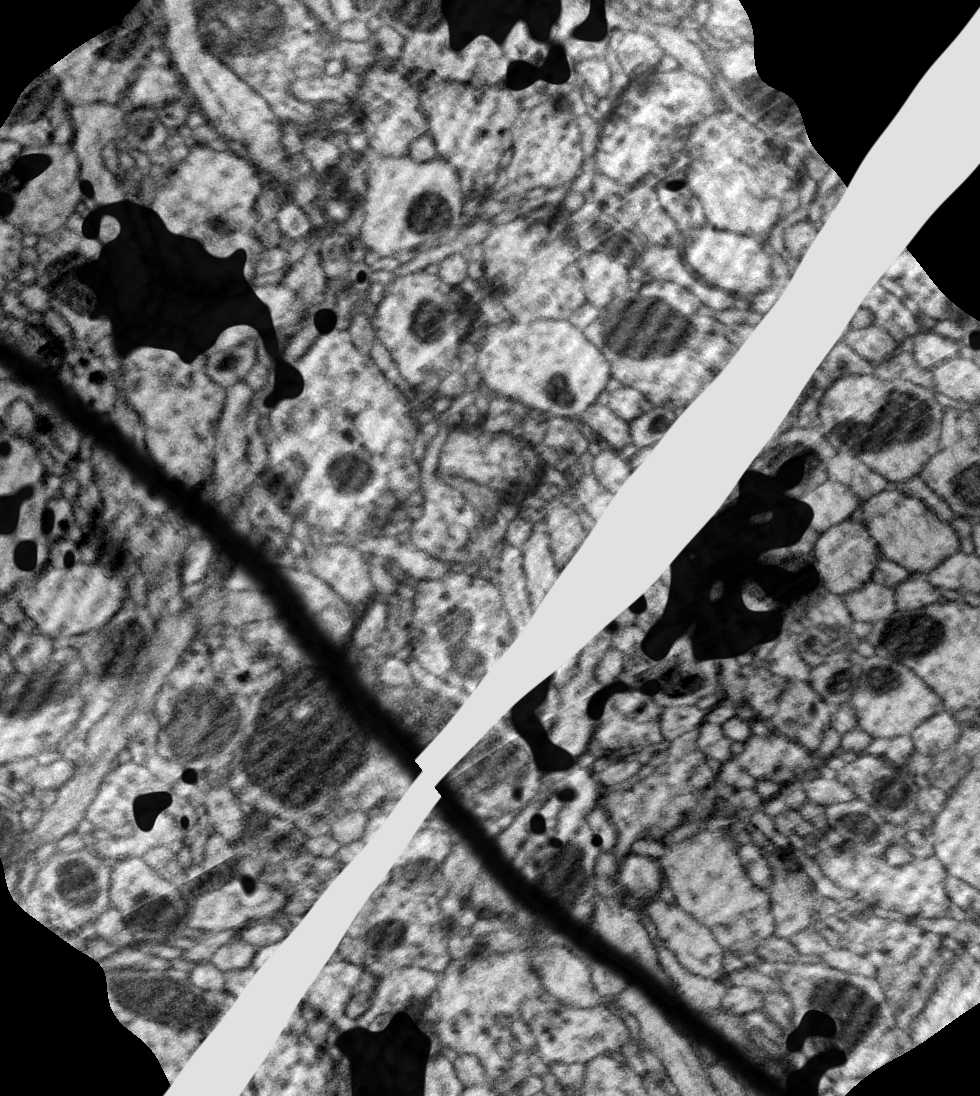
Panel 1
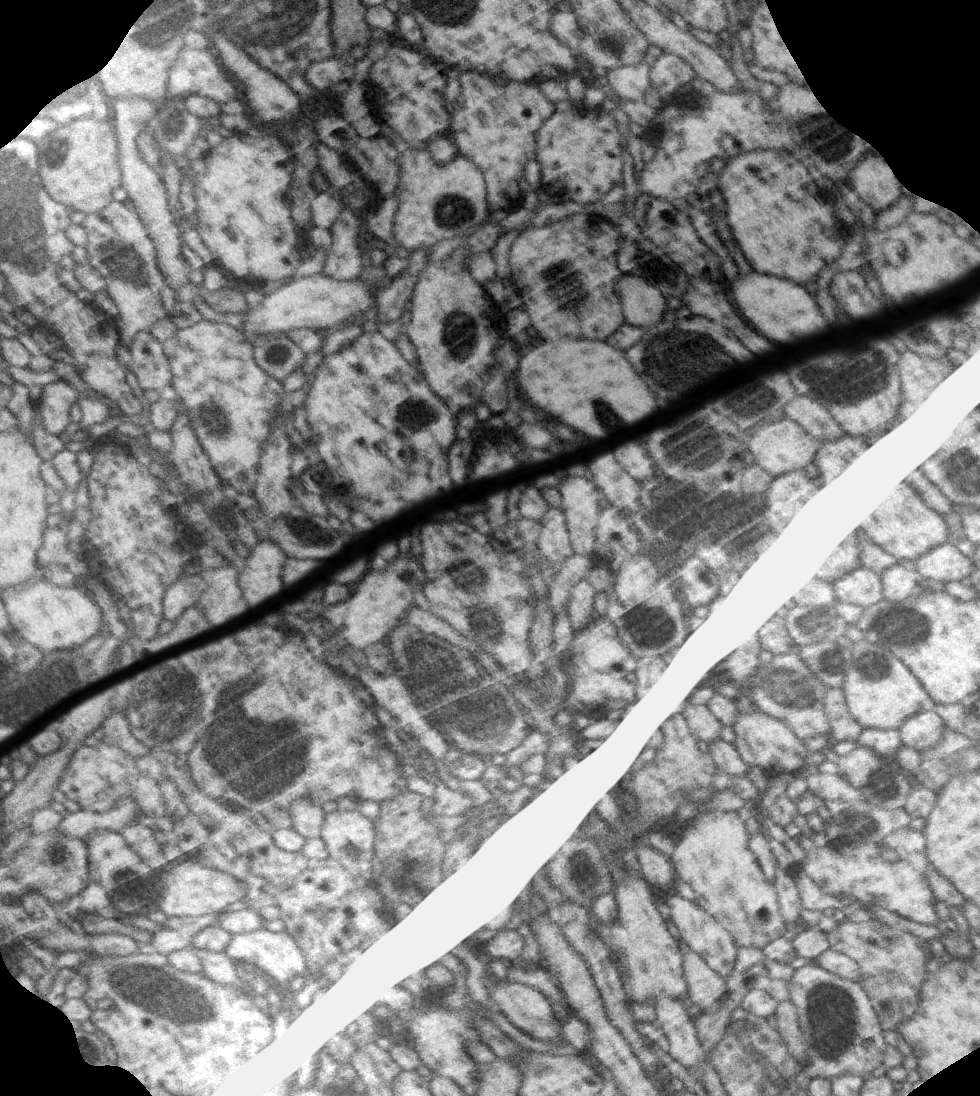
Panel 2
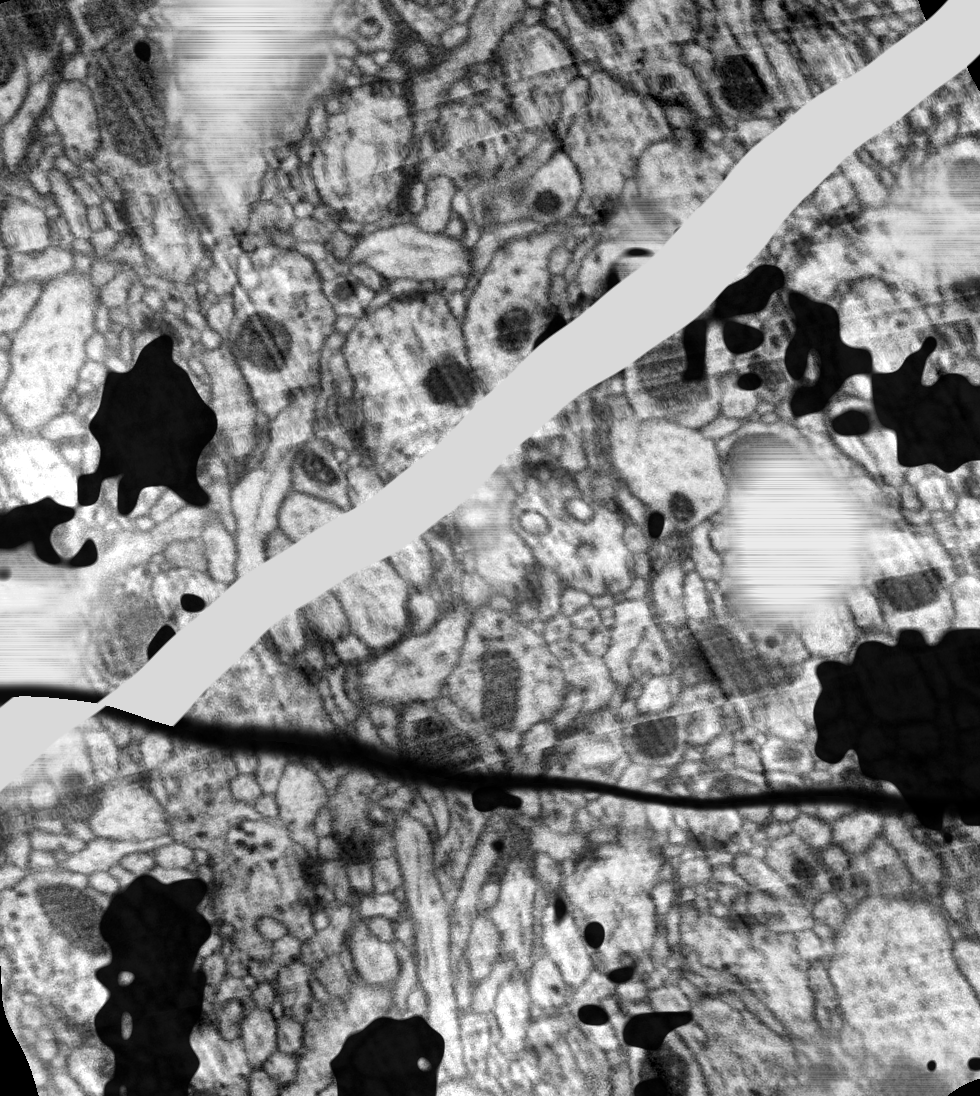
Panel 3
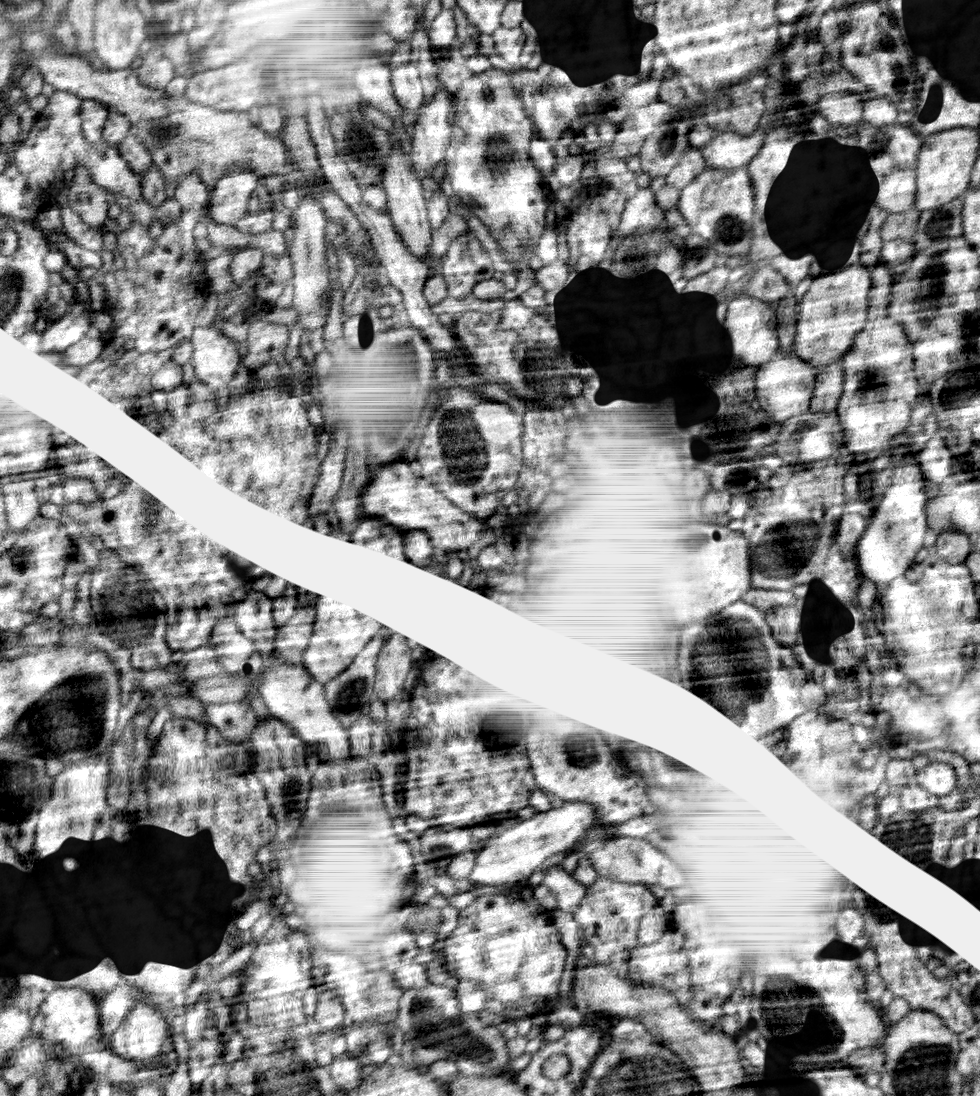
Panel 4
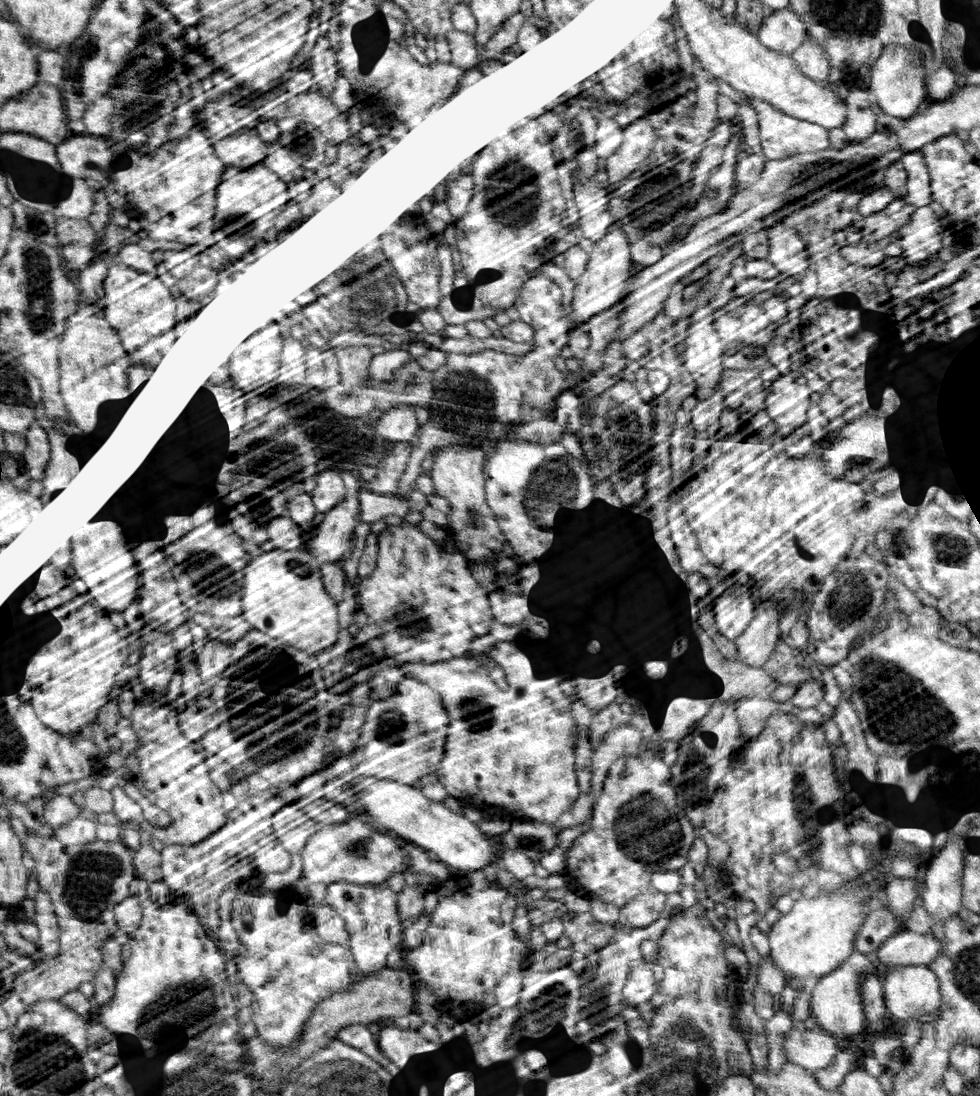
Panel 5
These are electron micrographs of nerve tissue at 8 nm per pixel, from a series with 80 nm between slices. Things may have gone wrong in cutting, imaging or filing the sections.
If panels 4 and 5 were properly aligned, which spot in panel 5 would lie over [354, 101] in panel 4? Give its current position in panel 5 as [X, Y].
[664, 154]

